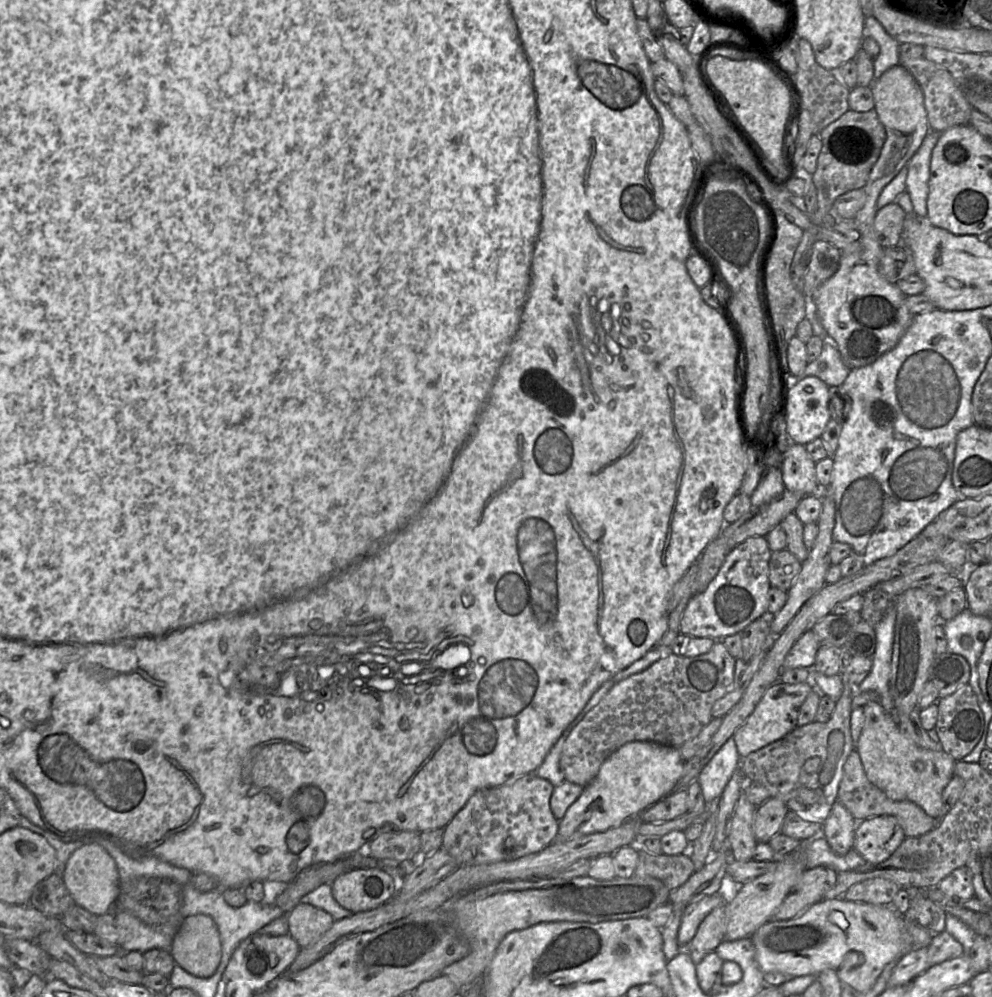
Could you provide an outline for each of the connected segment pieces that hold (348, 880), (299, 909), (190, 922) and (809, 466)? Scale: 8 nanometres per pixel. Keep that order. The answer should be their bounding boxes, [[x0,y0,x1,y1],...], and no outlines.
[[330,868,399,914],[287,903,335,949],[170,914,221,978],[781,443,819,496]]

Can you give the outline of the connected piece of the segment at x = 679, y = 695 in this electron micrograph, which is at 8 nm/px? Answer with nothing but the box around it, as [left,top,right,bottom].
[560,641,736,787]

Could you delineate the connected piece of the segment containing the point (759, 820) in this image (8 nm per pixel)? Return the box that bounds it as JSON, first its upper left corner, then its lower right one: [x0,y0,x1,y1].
[753,797,789,843]

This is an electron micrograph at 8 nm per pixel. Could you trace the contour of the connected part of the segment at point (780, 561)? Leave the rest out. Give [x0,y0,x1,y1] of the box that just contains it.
[769,548,801,592]

